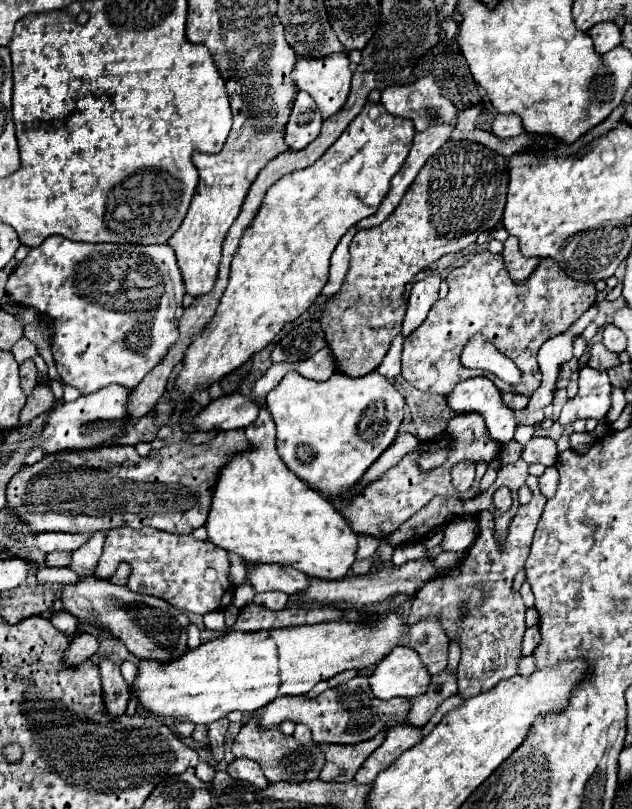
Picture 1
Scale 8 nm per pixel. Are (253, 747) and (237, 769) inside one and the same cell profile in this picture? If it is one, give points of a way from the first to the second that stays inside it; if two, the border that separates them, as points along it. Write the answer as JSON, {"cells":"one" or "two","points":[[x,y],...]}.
{"cells":"two","points":[[235,758],[250,758],[251,760],[254,760],[257,764],[259,764],[259,766],[261,766],[261,770],[263,771],[265,778],[270,783]]}

